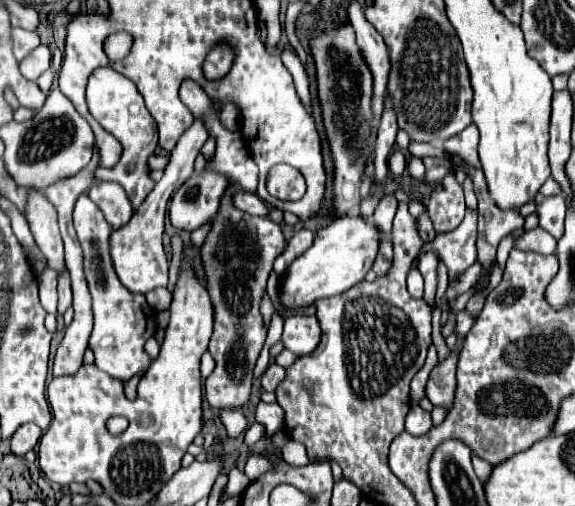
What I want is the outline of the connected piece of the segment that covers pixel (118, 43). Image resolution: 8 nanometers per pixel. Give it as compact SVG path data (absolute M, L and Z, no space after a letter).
M118 32L109 36L104 43L104 50L112 62L124 58L130 51L132 37L126 32Z

